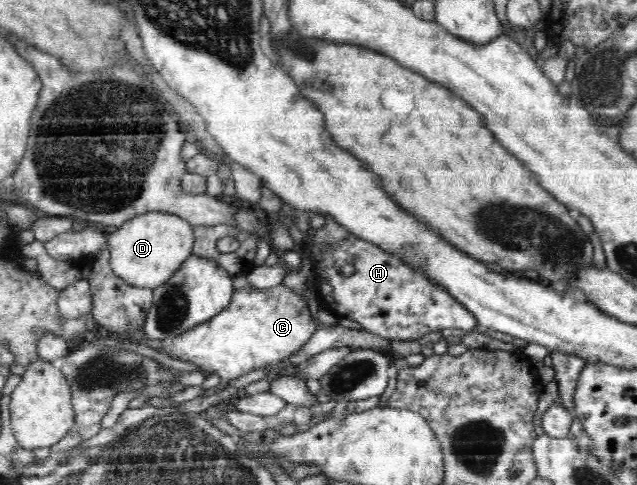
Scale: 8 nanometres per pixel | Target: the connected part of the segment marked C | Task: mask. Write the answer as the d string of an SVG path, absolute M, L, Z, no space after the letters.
M283 283L267 289L257 289L249 284L235 289L230 304L203 324L162 340L142 338L146 346L172 358L190 361L209 373L217 373L223 383L227 383L251 370L277 365L304 346L317 331L308 308L306 298Z

